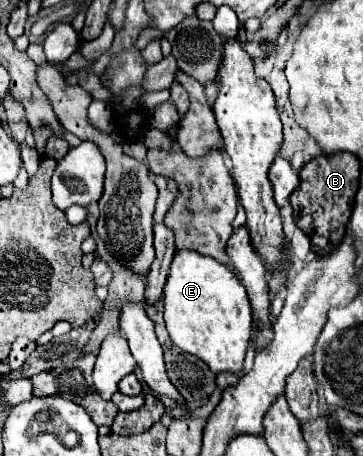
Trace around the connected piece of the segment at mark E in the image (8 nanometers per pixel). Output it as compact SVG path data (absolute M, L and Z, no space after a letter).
M181 249L173 257L163 301L167 331L179 349L205 361L215 375L243 369L253 319L245 285L231 269L213 257Z

